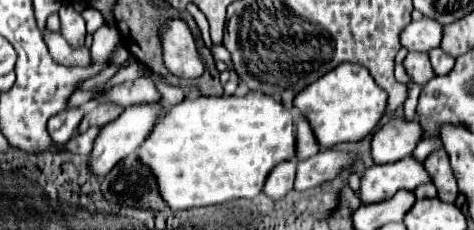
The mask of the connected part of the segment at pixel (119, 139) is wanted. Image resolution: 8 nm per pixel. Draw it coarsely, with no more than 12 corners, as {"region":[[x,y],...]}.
{"region":[[135,103],[107,123],[89,159],[103,177],[153,131],[163,103]]}

